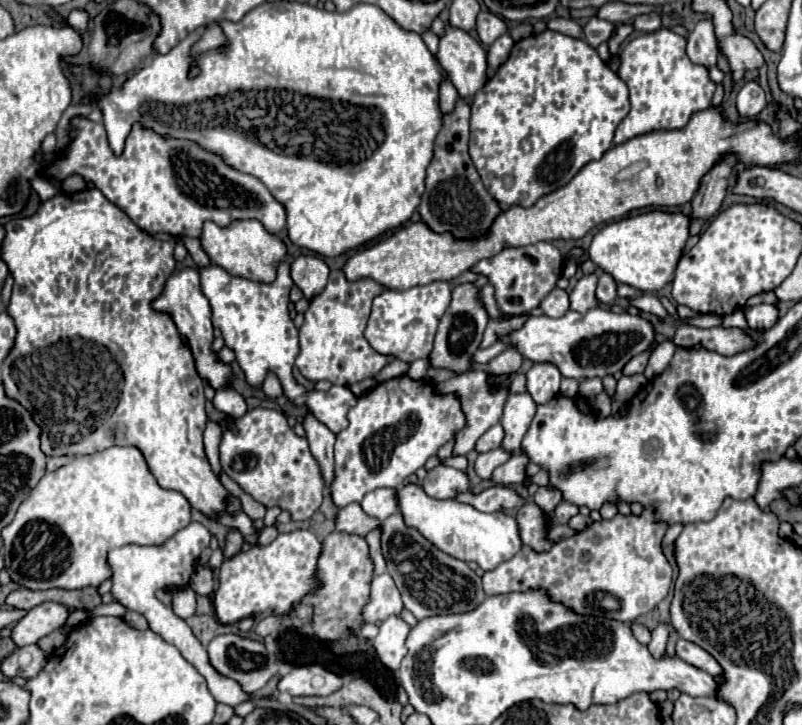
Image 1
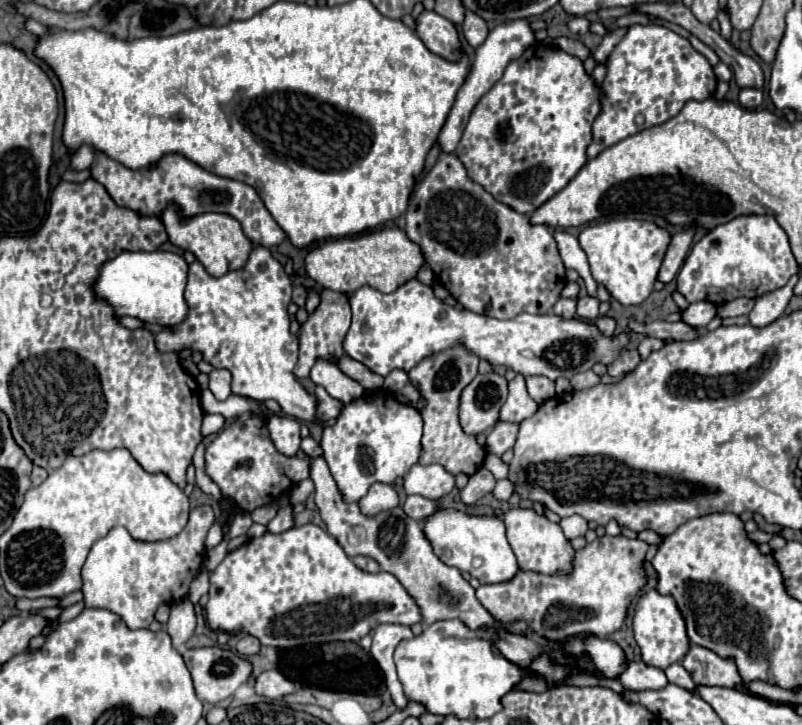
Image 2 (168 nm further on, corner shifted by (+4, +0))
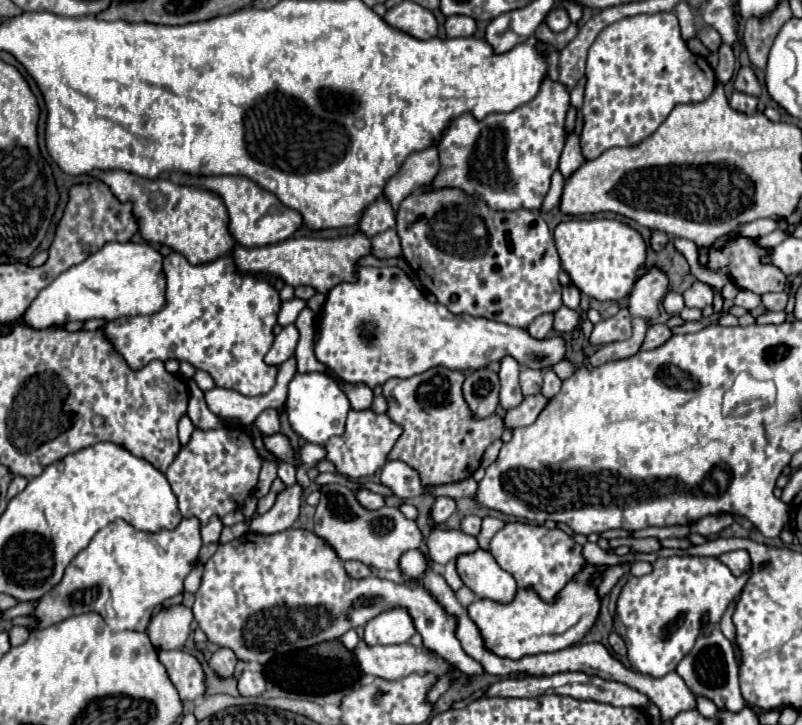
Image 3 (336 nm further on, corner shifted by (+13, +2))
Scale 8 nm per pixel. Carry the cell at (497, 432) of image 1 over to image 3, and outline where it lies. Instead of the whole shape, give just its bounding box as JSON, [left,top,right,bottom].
[504,395,548,429]

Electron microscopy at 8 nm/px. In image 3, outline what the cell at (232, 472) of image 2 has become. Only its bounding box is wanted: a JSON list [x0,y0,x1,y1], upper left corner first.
[166,427,264,525]

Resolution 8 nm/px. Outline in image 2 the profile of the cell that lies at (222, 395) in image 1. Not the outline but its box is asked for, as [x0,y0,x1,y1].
[209,369,231,399]

